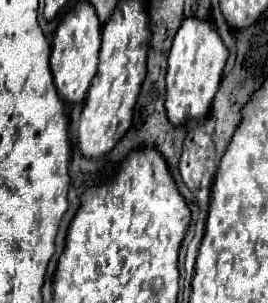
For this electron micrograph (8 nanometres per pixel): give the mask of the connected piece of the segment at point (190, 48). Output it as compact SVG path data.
M186 18L182 22L170 48L166 74L166 112L172 124L182 124L188 118L204 118L210 112L226 60L228 50L210 22L198 18Z

